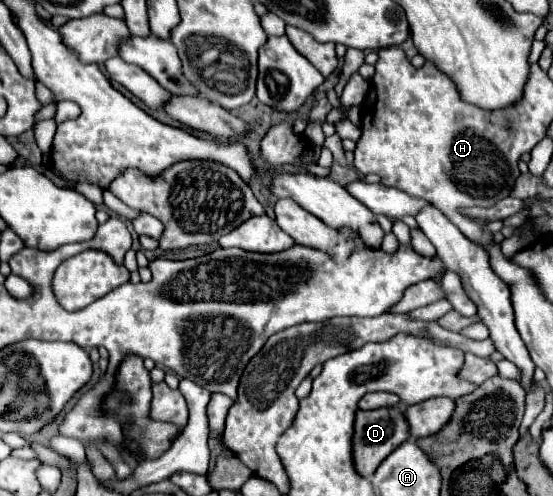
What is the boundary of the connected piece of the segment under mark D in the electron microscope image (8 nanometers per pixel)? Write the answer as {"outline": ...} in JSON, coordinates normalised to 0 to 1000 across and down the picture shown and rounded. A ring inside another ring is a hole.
{"outline":[[[696,821],[696,825],[678,825],[678,829],[646,829],[642,841],[642,873],[638,873],[638,933],[642,950],[656,962],[671,962],[685,933],[714,909],[729,889],[740,885],[736,869],[736,849],[729,841],[729,821]]]}

